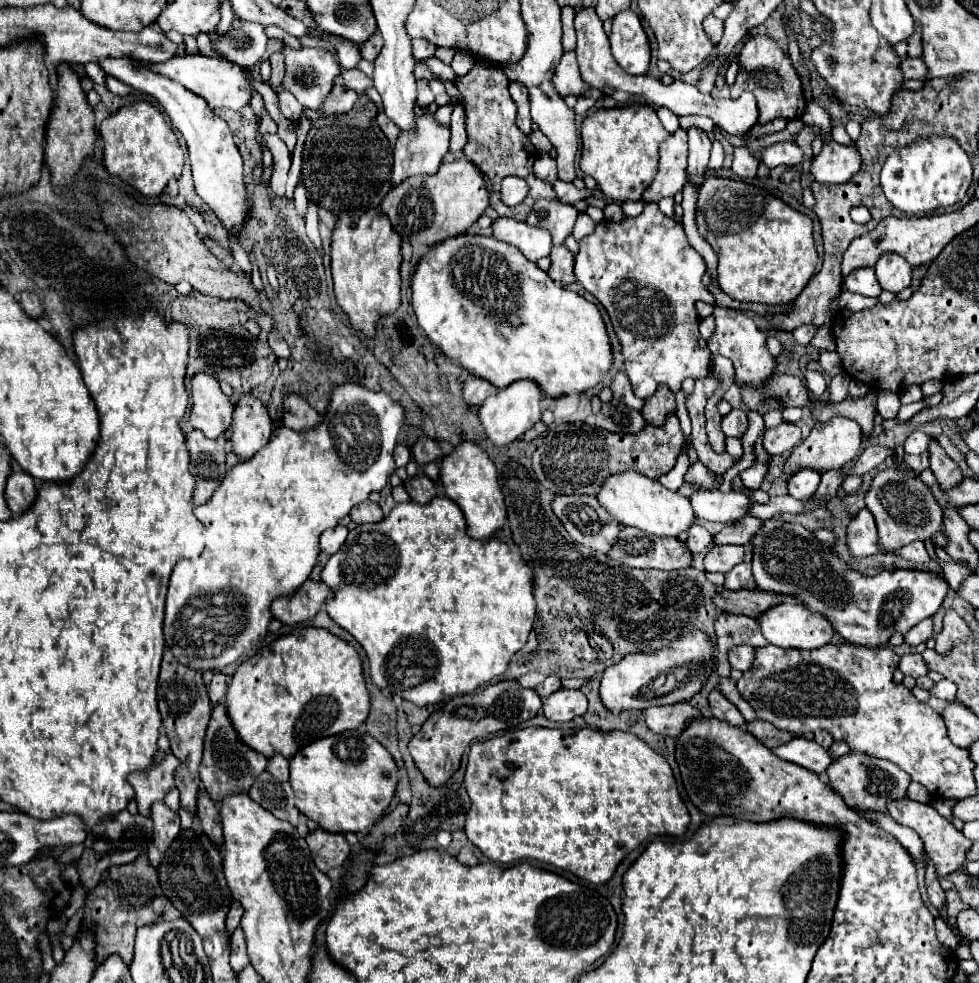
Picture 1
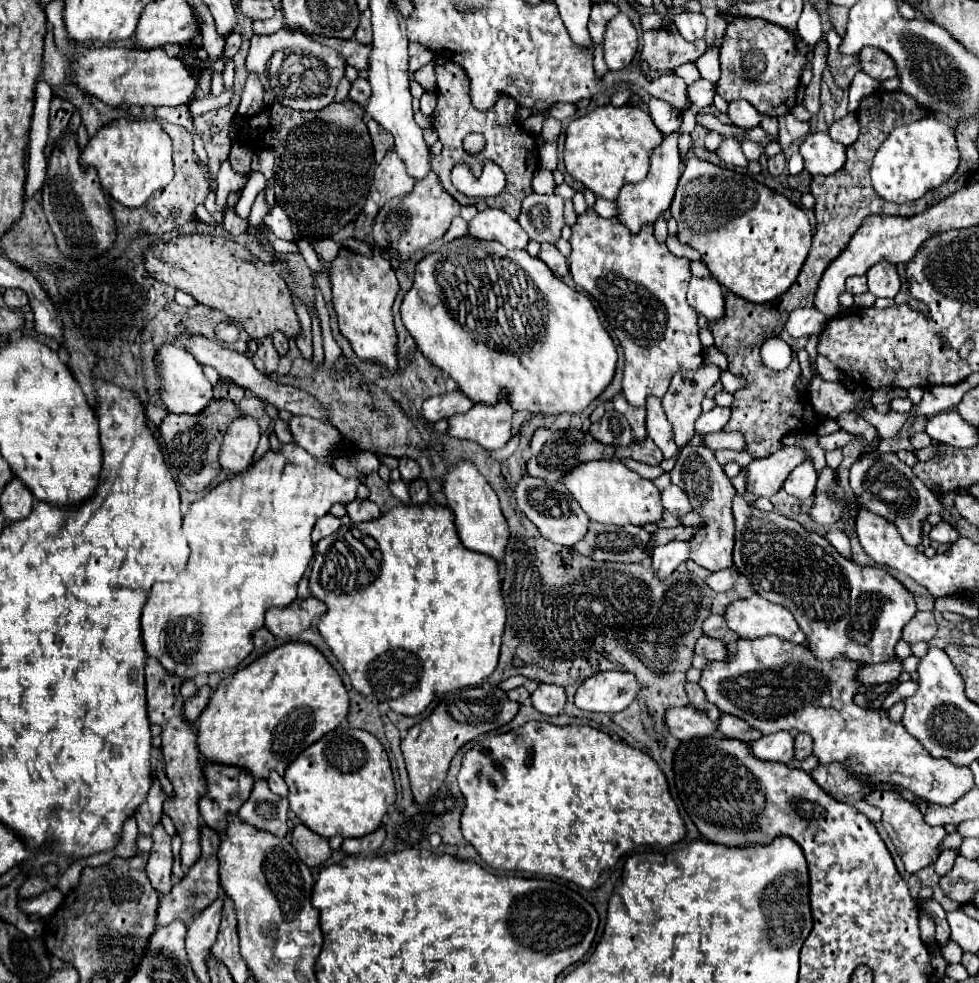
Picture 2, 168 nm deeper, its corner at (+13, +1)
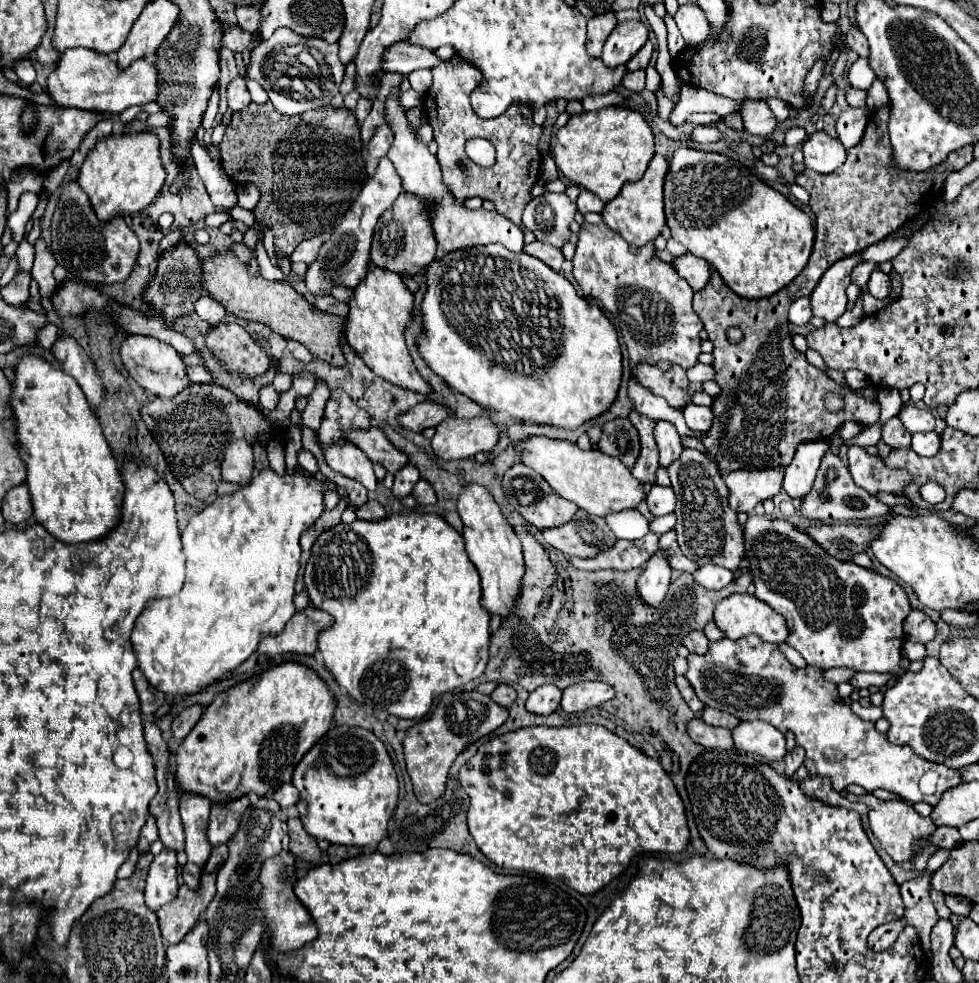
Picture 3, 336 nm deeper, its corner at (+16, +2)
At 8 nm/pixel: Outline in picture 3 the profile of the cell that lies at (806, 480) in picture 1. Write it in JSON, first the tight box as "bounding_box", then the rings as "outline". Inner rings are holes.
{"bounding_box":[784,441,830,499],"outline":[[[804,441],[794,453],[792,463],[786,467],[784,489],[790,497],[802,499],[816,479],[818,467],[826,451],[830,449],[828,441]]]}

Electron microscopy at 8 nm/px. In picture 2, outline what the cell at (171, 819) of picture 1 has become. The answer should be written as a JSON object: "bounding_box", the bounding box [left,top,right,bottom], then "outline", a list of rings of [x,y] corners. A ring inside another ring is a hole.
{"bounding_box":[147,824,173,894],"outline":[[[157,824],[151,832],[153,838],[153,848],[149,854],[147,862],[147,876],[157,892],[167,894],[171,890],[171,864],[173,864],[173,854],[171,854],[171,836],[163,830],[161,824]]]}

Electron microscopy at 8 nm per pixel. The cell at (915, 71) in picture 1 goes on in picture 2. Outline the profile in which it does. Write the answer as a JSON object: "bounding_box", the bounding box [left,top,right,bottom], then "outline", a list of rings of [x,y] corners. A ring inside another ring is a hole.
{"bounding_box":[859,48,897,80],"outline":[[[863,48],[859,52],[861,58],[861,68],[863,72],[867,72],[871,78],[877,80],[887,80],[887,78],[895,78],[897,76],[897,68],[895,62],[891,60],[891,56],[887,56],[883,50],[879,48]]]}

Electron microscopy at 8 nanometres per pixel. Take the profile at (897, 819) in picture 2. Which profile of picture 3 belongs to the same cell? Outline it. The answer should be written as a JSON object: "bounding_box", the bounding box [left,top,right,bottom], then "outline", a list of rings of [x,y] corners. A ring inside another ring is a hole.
{"bounding_box":[846,793,936,863],"outline":[[[848,793],[846,795],[850,801],[862,801],[870,807],[868,811],[868,819],[870,819],[870,829],[874,833],[874,837],[880,841],[882,849],[896,861],[896,863],[904,863],[912,857],[914,853],[914,841],[918,837],[928,837],[936,831],[936,825],[930,817],[922,817],[916,813],[916,809],[910,805],[910,803],[904,803],[904,801],[882,801],[882,799],[876,799],[872,793],[866,793],[866,795],[852,795]]]}

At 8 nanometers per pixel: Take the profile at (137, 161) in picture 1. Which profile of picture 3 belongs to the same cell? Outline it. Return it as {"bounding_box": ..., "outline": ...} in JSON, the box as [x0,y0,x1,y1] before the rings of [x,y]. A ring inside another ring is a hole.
{"bounding_box":[78,133,166,221],"outline":[[[154,133],[110,135],[96,143],[80,167],[78,185],[90,197],[90,205],[100,221],[116,215],[134,215],[144,211],[162,189],[166,171],[160,161],[158,137]]]}

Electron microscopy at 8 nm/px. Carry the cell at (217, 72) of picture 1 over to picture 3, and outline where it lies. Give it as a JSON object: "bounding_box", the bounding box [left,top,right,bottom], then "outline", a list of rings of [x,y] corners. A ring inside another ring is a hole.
{"bounding_box":[48,49,158,113],"outline":[[[68,49],[62,53],[58,67],[48,75],[48,95],[58,107],[122,113],[128,107],[144,105],[158,97],[158,71],[144,59],[120,69],[108,55],[90,49]]]}

